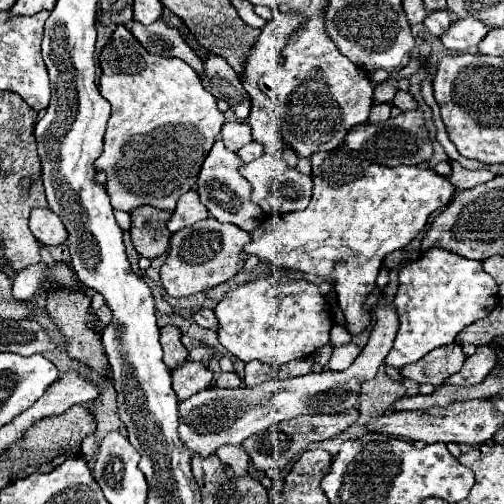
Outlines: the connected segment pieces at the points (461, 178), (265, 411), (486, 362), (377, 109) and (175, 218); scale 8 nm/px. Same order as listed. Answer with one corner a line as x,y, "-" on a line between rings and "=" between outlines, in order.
450,162
450,166
452,166
452,174
448,180
458,190
468,190
468,188
474,188
474,186
494,178
494,174
488,170
466,170
458,162
=
378,304
372,312
376,316
376,326
372,328
370,340
360,352
360,356
344,372
322,370
318,374
310,372
306,376
286,378
286,380
272,378
256,388
234,388
234,390
208,388
180,402
178,434
180,440
184,442
184,448
198,456
210,456
216,454
216,448
224,444
242,444
242,440
246,440
248,436
262,432
280,420
288,420
300,414
318,414
318,412
336,414
358,406
360,384
376,376
378,366
384,362
386,354
390,352
392,340
398,332
398,316
392,304
388,306
=
482,346
476,350
476,354
466,358
466,364
460,372
456,372
452,378
448,378
444,382
444,386
452,384
452,386
472,386
478,384
484,376
490,374
490,370
496,364
496,354
490,346
=
374,104
370,110
368,122
386,122
390,118
390,104
=
190,190
186,192
184,196
180,196
178,200
178,206
172,214
172,218
168,220
168,230
174,234
186,226
192,226
204,218
208,218
208,210
206,206
200,202
200,196
196,190

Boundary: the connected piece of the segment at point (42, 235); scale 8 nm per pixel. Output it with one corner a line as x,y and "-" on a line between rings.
32,208
30,230
40,244
62,244
68,236
64,224
50,208

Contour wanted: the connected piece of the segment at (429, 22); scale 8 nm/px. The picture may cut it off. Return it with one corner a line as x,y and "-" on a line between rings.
438,10
438,12
430,12
424,20
424,26
434,34
434,36
442,36
448,28
450,28
452,20
450,20
450,12
448,10

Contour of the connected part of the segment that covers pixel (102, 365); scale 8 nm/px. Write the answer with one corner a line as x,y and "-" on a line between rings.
56,288
56,292
48,292
46,298
46,310
50,314
50,318
54,320
56,328
60,330
60,334
64,336
64,346
66,352
72,360
78,360
82,364
86,364
88,368
92,368
94,372
98,372
98,376
106,378
108,376
108,356
102,350
102,340
100,340
100,332
96,332
90,322
96,320
96,316
92,316
92,312
88,312
88,304
90,304
90,296
84,296
82,292
74,292
68,288

